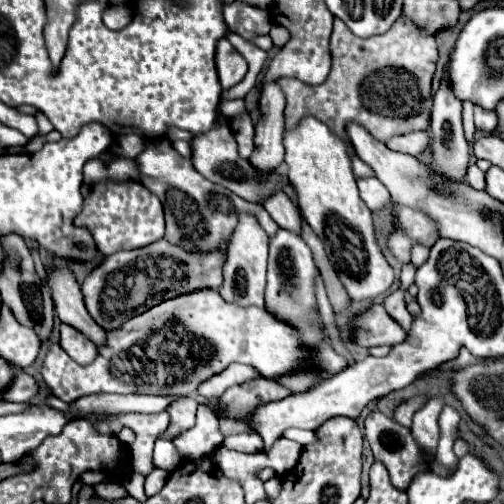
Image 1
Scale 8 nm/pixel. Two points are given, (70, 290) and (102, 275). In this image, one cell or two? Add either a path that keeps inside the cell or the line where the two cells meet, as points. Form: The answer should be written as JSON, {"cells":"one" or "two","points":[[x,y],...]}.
{"cells":"two","points":[[81,285],[81,292],[88,313],[105,331]]}

